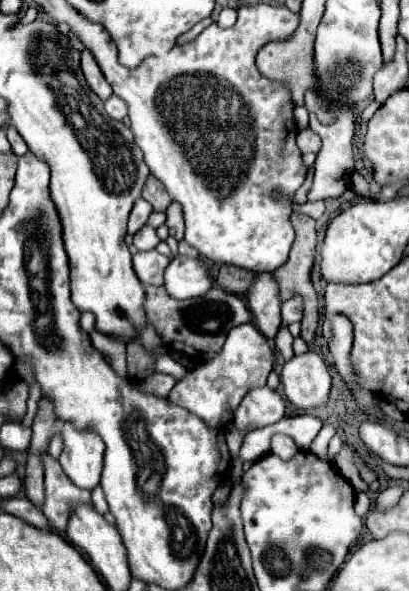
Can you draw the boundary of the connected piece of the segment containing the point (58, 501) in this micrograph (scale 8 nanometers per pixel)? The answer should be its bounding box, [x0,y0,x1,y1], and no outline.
[42,453,90,531]

